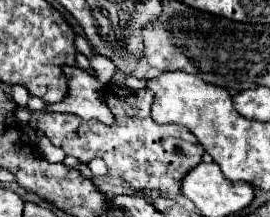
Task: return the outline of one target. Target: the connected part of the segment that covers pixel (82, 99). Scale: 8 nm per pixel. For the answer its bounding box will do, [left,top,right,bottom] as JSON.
[47,67,115,125]

